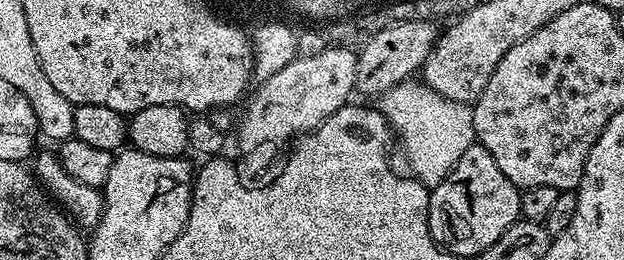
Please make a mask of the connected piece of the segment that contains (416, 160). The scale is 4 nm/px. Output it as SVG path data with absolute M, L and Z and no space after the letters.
M408 79L402 81L397 87L393 87L389 92L382 94L381 112L387 117L387 122L391 124L394 136L397 141L403 144L403 153L407 156L407 165L410 176L418 179L421 184L434 187L457 167L457 159L469 151L469 147L476 144L475 132L473 131L473 115L471 114L472 106L470 104L445 99L437 91L433 91L424 85L422 80Z

